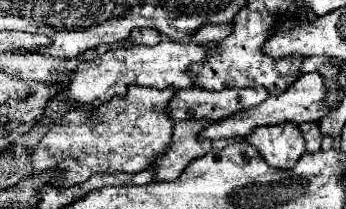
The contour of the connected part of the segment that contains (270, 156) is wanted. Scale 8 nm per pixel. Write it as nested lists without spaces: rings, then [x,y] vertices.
[[[294,123],[256,127],[250,135],[246,135],[246,141],[254,145],[262,159],[276,169],[292,169],[306,151],[304,137]]]

